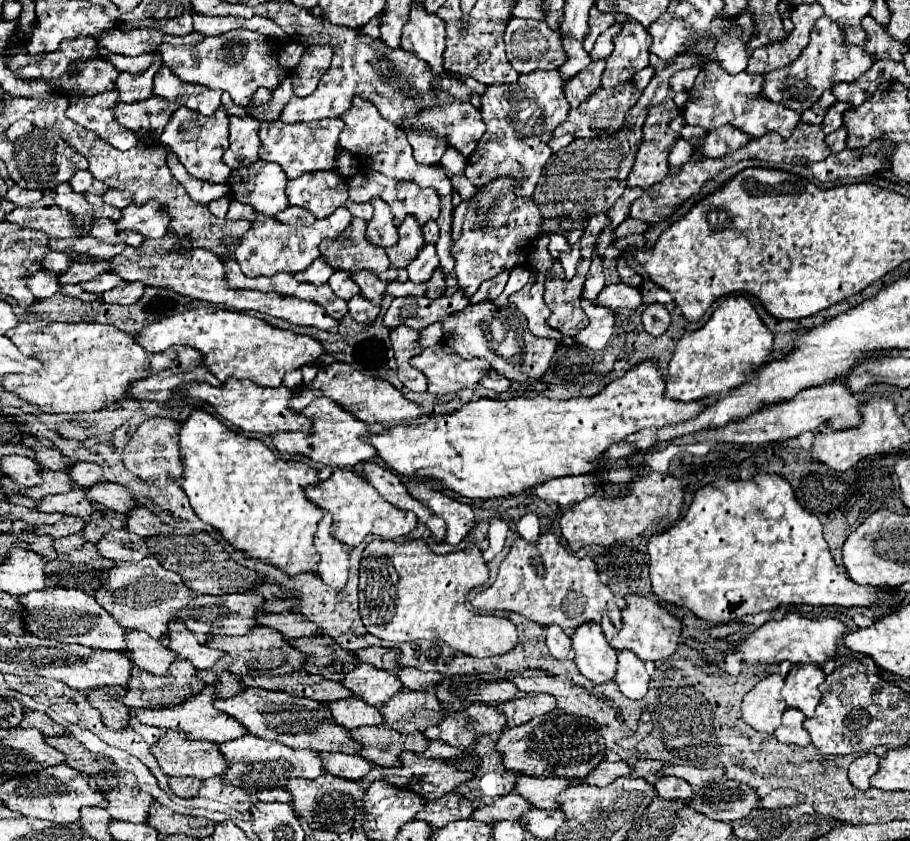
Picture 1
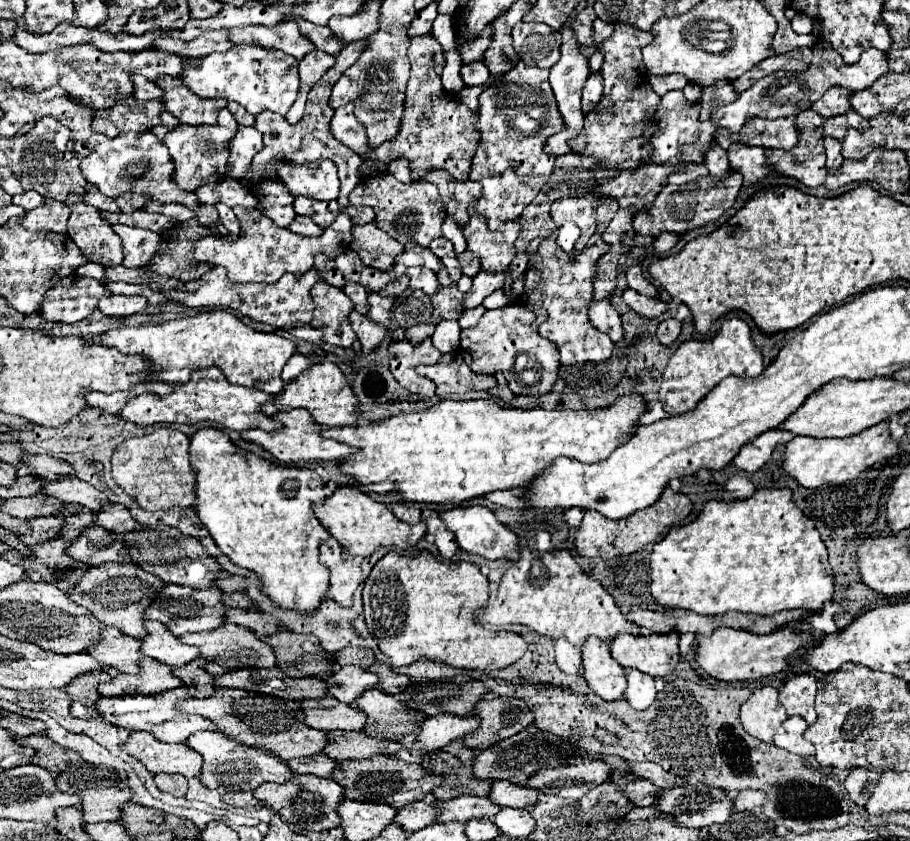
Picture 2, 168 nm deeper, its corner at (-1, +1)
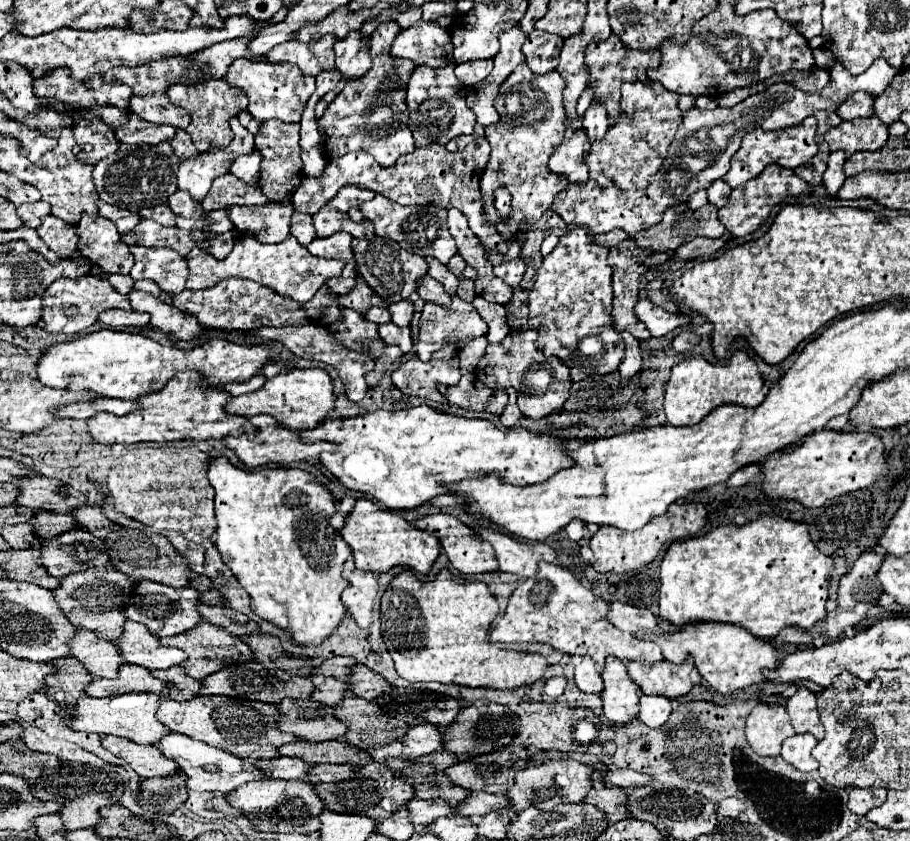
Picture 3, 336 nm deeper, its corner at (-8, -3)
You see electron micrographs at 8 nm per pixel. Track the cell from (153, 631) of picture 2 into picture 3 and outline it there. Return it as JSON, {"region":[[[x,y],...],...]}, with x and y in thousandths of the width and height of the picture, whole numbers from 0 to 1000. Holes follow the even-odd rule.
{"region":[[[140,738],[133,760],[129,760],[131,774],[140,788],[162,795],[186,795],[203,788],[203,774],[195,769],[177,767],[175,757],[151,738]]]}

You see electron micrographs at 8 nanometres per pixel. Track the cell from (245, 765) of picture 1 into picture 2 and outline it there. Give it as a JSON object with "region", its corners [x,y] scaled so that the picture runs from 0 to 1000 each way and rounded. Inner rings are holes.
{"region":[[[218,869],[211,872],[204,883],[209,891],[220,895],[224,900],[222,922],[220,929],[229,938],[246,938],[246,941],[277,941],[288,931],[310,931],[321,926],[323,922],[319,914],[314,914],[312,905],[305,905],[305,900],[297,900],[295,895],[284,895],[284,891],[270,891],[268,886],[262,886],[259,881],[253,881],[251,876],[244,876],[240,869]]]}

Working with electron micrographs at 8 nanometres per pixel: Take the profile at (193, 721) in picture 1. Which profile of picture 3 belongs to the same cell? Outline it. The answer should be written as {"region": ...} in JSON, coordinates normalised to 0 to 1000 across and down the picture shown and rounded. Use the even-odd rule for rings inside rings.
{"region":[[[137,824],[137,826],[124,826],[115,831],[102,831],[102,829],[89,829],[82,841],[76,841],[74,848],[80,853],[80,867],[85,869],[98,869],[109,874],[129,874],[144,879],[155,886],[173,886],[186,867],[173,857],[173,838],[177,826],[173,824]]]}

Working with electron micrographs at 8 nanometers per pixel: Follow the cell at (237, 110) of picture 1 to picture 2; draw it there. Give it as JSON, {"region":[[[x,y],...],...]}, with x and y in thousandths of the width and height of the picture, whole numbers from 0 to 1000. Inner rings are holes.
{"region":[[[251,120],[251,132],[257,137],[257,141],[259,141],[264,149],[279,149],[279,137],[270,134],[262,122]]]}

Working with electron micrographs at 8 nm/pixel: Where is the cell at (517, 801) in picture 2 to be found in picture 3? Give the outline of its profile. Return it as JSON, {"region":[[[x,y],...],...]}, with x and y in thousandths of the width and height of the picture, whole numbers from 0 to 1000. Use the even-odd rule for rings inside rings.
{"region":[[[520,943],[513,952],[502,957],[502,967],[509,971],[526,971],[526,969],[540,967],[542,962],[555,962],[557,957],[559,957],[559,950],[555,945]]]}

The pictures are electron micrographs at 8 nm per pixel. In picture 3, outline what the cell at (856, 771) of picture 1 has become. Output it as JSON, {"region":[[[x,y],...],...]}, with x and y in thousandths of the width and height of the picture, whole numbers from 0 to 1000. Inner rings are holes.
{"region":[[[970,936],[966,938],[935,938],[931,960],[942,969],[953,969],[955,962],[970,957],[975,948],[975,941]]]}

